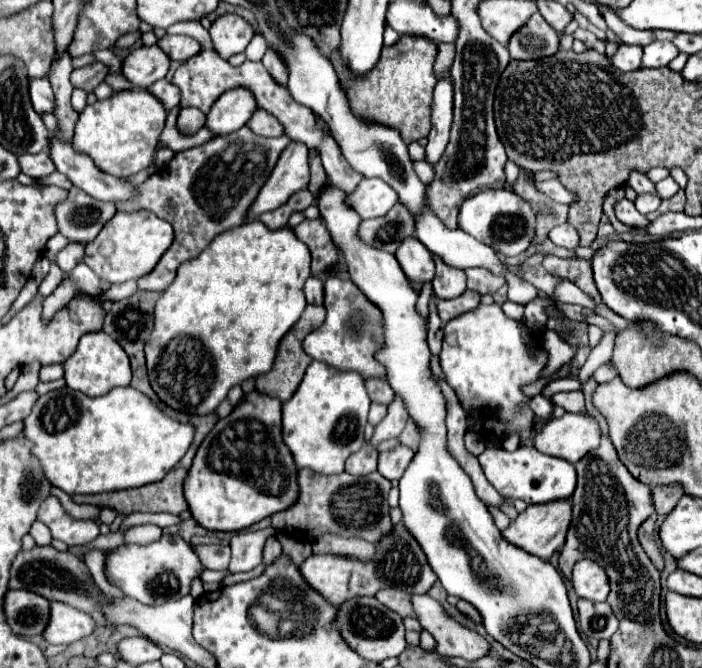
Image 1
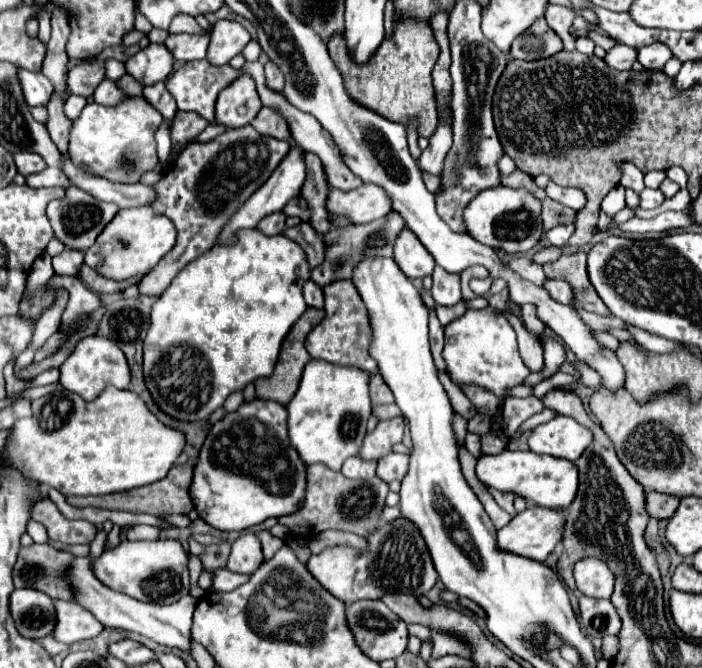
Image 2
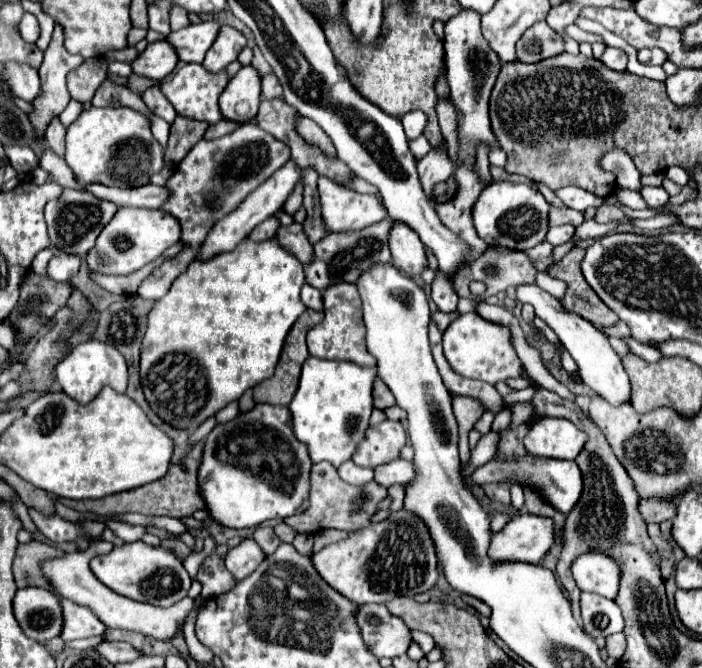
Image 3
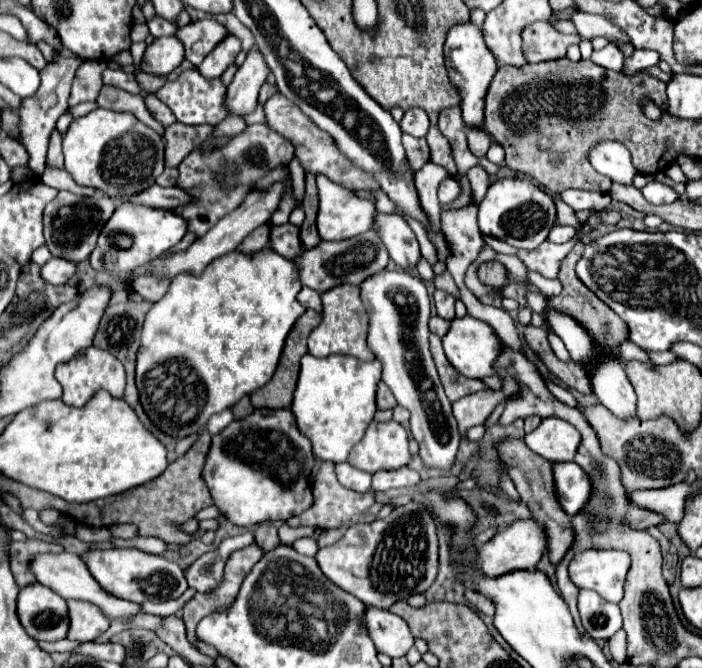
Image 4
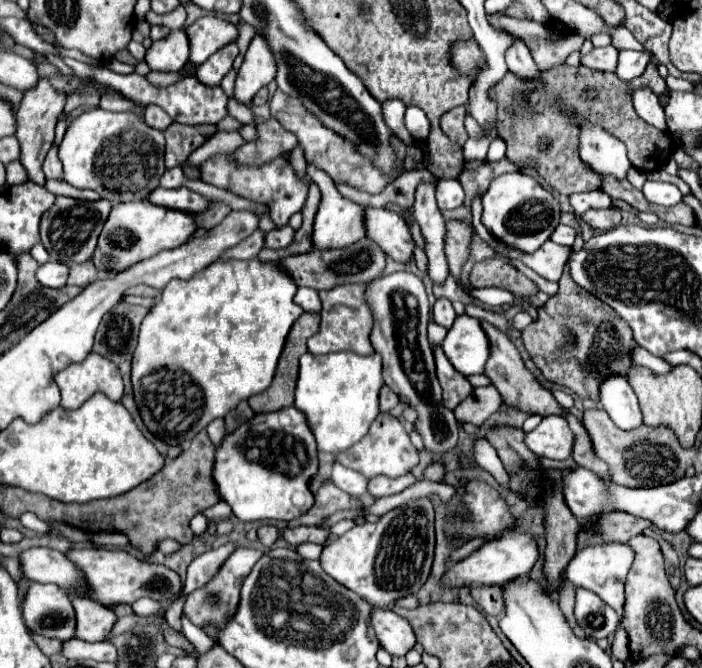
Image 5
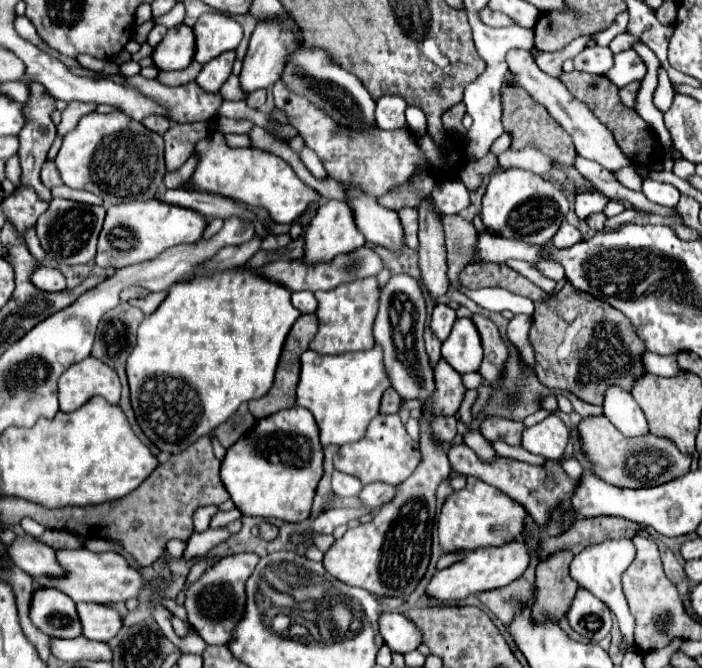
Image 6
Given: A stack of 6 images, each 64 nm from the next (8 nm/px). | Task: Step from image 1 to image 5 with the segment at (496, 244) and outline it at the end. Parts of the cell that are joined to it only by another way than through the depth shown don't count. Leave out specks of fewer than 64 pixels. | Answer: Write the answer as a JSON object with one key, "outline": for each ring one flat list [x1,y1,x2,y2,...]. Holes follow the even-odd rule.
{"outline":[[520,172,502,174,494,178,490,188,482,196,482,204,484,204,482,224,488,228,488,232,498,240,524,252,538,250,550,238,550,234,560,222,562,212,552,192,544,190,534,178]]}

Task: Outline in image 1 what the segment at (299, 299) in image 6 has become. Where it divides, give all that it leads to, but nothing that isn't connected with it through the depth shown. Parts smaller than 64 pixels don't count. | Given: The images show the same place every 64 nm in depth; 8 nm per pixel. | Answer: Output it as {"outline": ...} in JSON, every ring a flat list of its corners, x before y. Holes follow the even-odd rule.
{"outline":[[310,276,304,284,304,294,306,294,308,304,322,304,322,298,324,298,322,280,318,276]]}

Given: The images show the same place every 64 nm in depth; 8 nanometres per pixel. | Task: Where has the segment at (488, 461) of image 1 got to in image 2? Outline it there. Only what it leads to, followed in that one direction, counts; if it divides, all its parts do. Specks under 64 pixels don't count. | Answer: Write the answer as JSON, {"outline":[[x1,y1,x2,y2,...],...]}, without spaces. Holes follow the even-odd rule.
{"outline":[[504,450,500,454,484,454,478,458,476,476,480,482,484,482,494,490,518,494,528,504,546,506,546,508,562,508,562,510,568,508,578,490,578,470,570,460,540,456,532,450,526,452]]}

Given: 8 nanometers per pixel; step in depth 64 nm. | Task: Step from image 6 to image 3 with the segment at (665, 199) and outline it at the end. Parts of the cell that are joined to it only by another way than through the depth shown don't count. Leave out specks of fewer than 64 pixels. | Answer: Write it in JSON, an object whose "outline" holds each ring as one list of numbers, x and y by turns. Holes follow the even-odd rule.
{"outline":[[660,186,660,188,642,188,640,190,640,194,642,194,642,198,644,198,644,202,650,206,650,208,660,208,660,206,664,206,666,202,668,202,668,194,666,194,666,190]]}

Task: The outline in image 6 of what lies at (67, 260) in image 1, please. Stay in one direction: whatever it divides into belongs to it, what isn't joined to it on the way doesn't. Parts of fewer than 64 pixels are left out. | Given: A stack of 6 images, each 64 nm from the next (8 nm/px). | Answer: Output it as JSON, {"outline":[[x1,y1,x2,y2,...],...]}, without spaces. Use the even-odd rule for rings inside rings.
{"outline":[[38,266,32,274,32,284,36,284,36,288,46,292,58,292,66,288,66,278,58,268]]}

